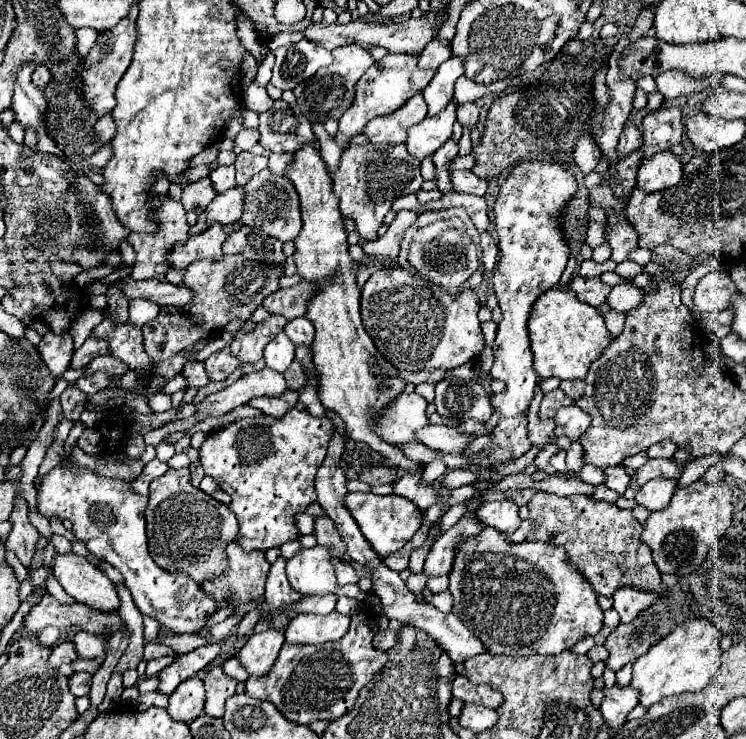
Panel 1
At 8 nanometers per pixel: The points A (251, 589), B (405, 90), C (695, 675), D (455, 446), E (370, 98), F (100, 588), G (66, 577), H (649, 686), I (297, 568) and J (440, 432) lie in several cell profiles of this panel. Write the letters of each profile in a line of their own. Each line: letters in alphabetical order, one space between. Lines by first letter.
A
B E
C H
D J
F G
I

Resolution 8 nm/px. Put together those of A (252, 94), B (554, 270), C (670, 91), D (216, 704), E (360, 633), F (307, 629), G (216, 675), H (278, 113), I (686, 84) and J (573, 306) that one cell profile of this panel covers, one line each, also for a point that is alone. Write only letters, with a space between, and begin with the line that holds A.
A
B
C I
D G
E
F
H
J

